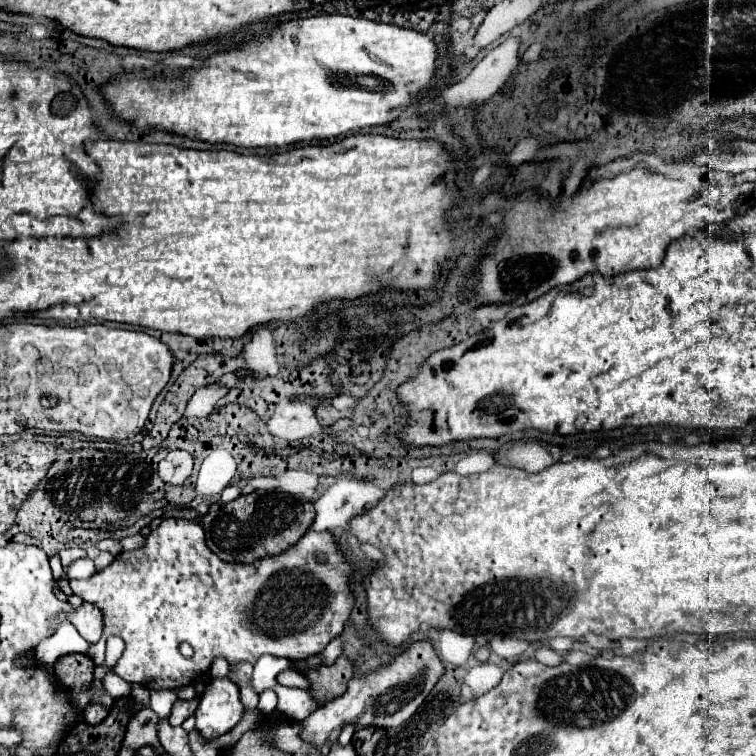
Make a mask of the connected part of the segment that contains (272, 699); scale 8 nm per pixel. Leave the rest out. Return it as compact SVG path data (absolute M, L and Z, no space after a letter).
M268 689L260 695L260 703L258 703L258 711L260 713L272 713L277 707L277 695L273 690Z

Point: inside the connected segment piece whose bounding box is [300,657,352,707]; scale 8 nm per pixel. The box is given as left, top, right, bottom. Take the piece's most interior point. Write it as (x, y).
(326, 683)

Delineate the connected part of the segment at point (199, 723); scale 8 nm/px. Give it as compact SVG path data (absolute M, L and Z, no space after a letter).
M214 679L208 683L198 709L196 717L196 731L204 739L216 739L228 733L244 713L244 705L240 701L238 687L230 679Z

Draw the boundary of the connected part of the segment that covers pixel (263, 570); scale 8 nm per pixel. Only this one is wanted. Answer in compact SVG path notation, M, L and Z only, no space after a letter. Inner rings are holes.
M164 519L154 531L150 531L150 535L146 537L146 543L140 549L136 549L132 553L124 553L124 555L120 555L120 559L116 555L114 561L106 569L94 573L86 581L70 581L70 587L72 587L74 595L80 595L84 601L94 603L96 607L100 607L100 611L104 615L104 633L102 633L102 639L96 645L90 645L90 649L88 649L88 655L94 659L96 665L100 665L104 661L106 639L110 635L118 635L118 637L124 639L126 649L124 649L122 657L118 659L116 667L112 669L112 673L120 675L128 683L138 683L138 685L142 685L146 689L156 689L156 691L160 691L160 689L172 689L172 691L176 691L176 689L180 689L184 685L190 685L200 675L208 673L208 669L212 667L212 663L214 663L216 657L224 657L230 665L238 665L238 663L252 663L254 665L256 659L260 655L266 655L266 653L268 655L276 655L276 657L286 657L290 661L302 661L302 659L308 659L308 657L320 653L334 637L338 637L344 631L344 623L348 621L348 615L352 611L354 599L352 599L350 589L348 589L350 573L352 573L352 569L348 567L348 563L340 555L336 543L334 543L334 537L330 533L326 533L326 531L324 533L316 533L316 531L308 529L304 533L304 537L296 545L292 545L290 549L286 549L280 555L270 555L270 557L258 559L258 561L254 561L250 565L230 565L228 561L222 561L216 553L212 553L206 547L206 543L204 543L204 531L202 531L202 527L196 521L190 521L190 519ZM180 643L190 643L192 649L194 649L194 655L192 657L184 657L180 653L180 649L178 649Z

